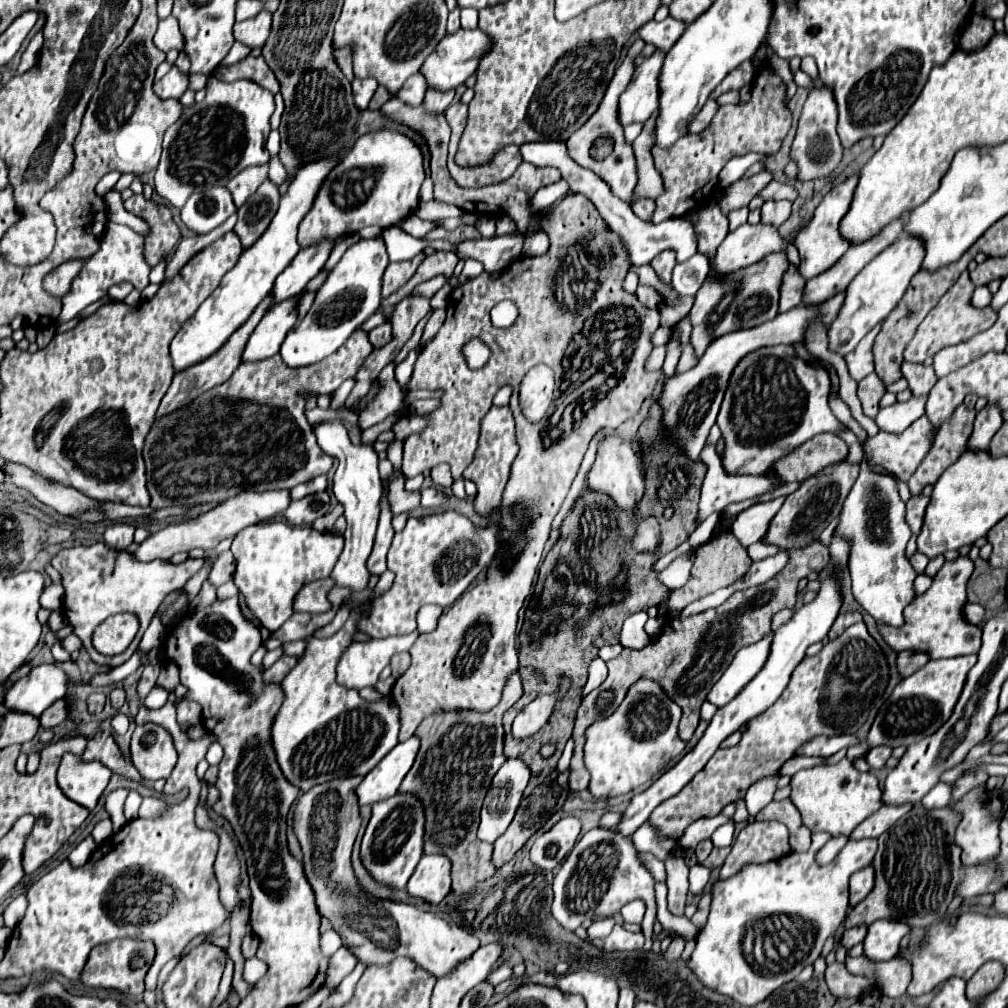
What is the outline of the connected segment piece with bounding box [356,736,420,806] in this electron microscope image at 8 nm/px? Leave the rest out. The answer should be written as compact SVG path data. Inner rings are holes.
M412 736L410 740L396 744L394 750L386 758L382 758L382 762L368 776L364 776L362 784L358 786L356 792L360 806L374 804L378 800L394 796L400 788L402 778L412 768L418 748L420 748L418 736Z

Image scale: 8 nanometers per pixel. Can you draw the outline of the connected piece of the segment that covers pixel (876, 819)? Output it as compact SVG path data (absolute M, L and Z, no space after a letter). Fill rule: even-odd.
M882 806L876 814L866 818L850 838L860 840L860 838L878 838L882 832L886 832L900 816L904 816L912 806Z

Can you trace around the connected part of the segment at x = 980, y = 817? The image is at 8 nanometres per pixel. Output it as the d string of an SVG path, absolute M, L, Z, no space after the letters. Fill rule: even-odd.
M976 788L954 804L964 816L956 830L956 842L962 848L962 866L986 864L996 858L1000 850L998 820L994 820L988 810L982 810L982 790L984 788Z

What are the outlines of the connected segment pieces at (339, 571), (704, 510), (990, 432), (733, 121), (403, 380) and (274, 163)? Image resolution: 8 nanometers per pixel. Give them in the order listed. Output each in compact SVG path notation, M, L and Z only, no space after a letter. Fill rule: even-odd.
M340 422L322 424L316 428L318 446L326 454L334 454L340 460L340 468L334 474L334 496L344 506L344 518L348 522L344 532L344 550L340 554L340 560L332 572L332 578L338 582L338 586L348 586L354 592L360 592L368 584L368 568L366 560L370 556L376 526L378 526L378 514L380 514L380 502L382 502L382 482L378 474L378 454L374 450L362 450L358 446L352 446L348 440L348 432Z
M710 444L704 446L700 460L708 466L708 472L702 484L698 522L708 518L712 512L720 512L732 502L754 498L776 488L774 480L768 476L728 476L718 460L714 446Z
M986 404L978 414L976 414L976 420L974 420L974 432L970 436L970 442L968 442L968 448L974 448L974 450L986 450L990 446L990 440L992 436L998 432L998 428L1002 426L1002 410L1000 406L994 406L994 404Z
M762 70L758 74L758 82L754 82L752 86L752 100L748 104L720 106L706 130L680 138L678 142L674 142L674 146L670 146L670 150L654 146L654 166L662 176L664 194L656 198L656 210L650 220L658 224L668 218L678 218L702 208L712 198L712 192L718 184L718 174L730 158L744 156L748 152L761 152L764 155L778 152L792 124L784 96L786 84L782 82L782 78L768 70Z
M419 346L411 350L406 359L395 368L395 379L399 382L399 385L404 392L407 392L406 385L411 378L413 366L416 362L416 358L418 358L420 350L421 348Z
M274 156L274 158L270 158L270 162L268 162L268 166L270 166L270 172L268 172L268 178L274 182L274 184L282 184L284 180L286 180L286 168L278 162L278 156Z

